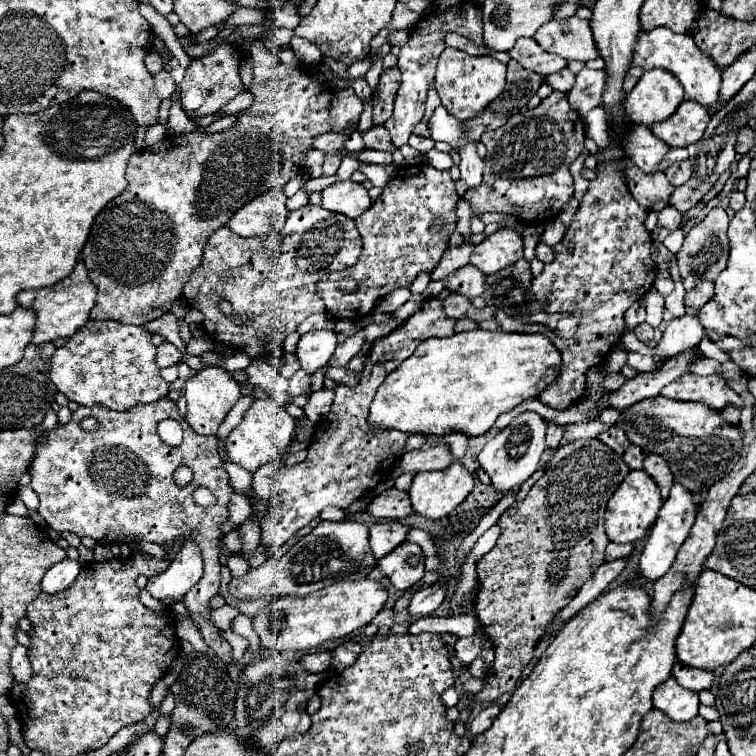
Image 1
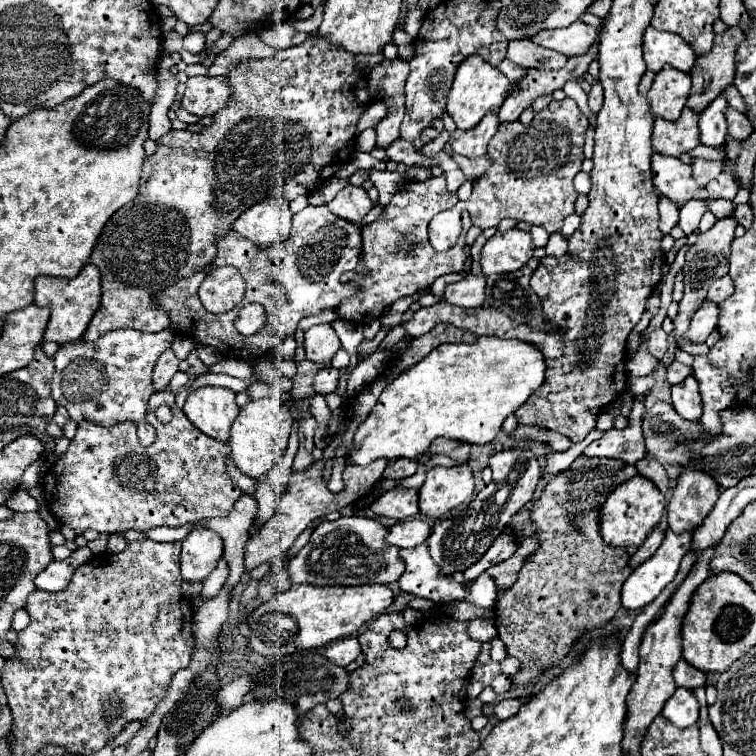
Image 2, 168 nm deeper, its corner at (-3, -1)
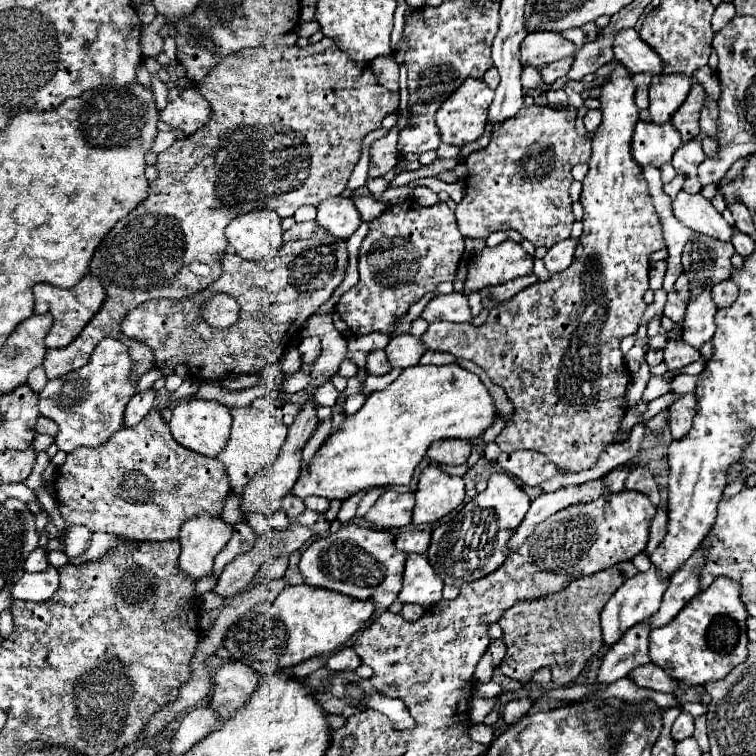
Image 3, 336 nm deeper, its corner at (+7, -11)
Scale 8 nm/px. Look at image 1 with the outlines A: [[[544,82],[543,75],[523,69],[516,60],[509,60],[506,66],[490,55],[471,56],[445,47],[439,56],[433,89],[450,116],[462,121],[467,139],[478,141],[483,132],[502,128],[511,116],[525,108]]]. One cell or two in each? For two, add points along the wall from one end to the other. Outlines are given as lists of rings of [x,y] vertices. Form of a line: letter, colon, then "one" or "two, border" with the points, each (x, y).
A: two, border (506, 66), (503, 90), (482, 111), (472, 118), (462, 121)

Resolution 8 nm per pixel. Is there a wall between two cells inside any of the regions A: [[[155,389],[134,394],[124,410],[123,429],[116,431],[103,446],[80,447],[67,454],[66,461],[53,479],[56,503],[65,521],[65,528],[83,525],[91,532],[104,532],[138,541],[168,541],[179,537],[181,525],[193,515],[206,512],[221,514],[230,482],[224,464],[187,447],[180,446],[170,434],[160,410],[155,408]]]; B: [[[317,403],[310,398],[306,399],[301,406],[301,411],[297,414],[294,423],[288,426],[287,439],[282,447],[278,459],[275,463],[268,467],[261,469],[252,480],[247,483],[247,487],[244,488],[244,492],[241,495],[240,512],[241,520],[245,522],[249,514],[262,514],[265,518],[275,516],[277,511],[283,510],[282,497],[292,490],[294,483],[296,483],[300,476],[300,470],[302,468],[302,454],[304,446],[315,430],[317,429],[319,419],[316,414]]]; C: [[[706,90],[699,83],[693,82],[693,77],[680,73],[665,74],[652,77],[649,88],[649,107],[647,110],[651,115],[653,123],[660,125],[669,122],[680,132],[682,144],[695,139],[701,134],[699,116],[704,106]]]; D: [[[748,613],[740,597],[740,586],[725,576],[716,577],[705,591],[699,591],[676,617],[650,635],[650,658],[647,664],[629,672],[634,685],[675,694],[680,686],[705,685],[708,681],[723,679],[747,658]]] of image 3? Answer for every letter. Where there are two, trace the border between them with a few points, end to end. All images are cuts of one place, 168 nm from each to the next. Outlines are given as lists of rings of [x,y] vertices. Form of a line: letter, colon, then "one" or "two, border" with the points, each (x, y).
A: two, border (154, 408), (134, 426), (123, 428)
B: one
C: two, border (693, 82), (688, 94), (673, 113), (670, 121)
D: two, border (650, 662), (659, 666), (680, 685)

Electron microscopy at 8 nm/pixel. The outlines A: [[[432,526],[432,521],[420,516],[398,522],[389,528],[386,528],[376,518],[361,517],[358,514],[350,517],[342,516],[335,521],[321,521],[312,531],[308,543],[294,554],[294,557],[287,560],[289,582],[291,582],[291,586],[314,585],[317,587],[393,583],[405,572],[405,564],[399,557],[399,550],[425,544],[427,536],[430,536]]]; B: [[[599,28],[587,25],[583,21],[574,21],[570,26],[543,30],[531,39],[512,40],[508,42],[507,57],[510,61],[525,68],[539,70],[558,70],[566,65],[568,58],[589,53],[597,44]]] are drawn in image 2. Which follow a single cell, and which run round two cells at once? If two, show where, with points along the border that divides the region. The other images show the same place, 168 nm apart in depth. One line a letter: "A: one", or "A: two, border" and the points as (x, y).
A: two, border (387, 528), (384, 542), (387, 545), (393, 545), (398, 550)
B: two, border (532, 40), (537, 44), (556, 50), (567, 58)

